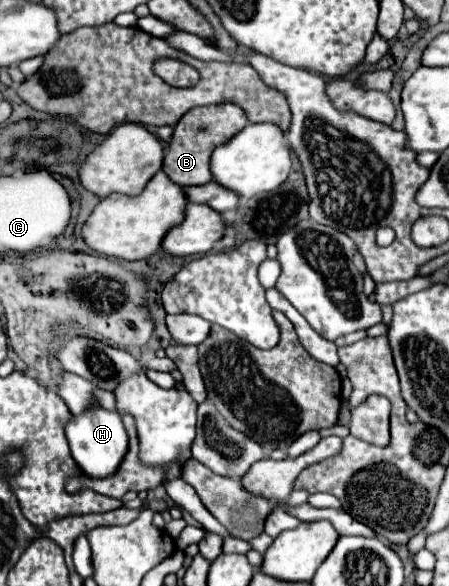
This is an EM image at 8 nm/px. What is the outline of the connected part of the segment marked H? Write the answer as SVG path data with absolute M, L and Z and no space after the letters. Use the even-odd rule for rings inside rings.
M103 407L89 409L89 413L73 415L73 419L65 427L67 441L71 447L71 455L81 465L83 473L95 479L105 479L117 473L119 465L123 463L127 451L129 451L129 437L123 427L121 415L117 411L107 411Z

